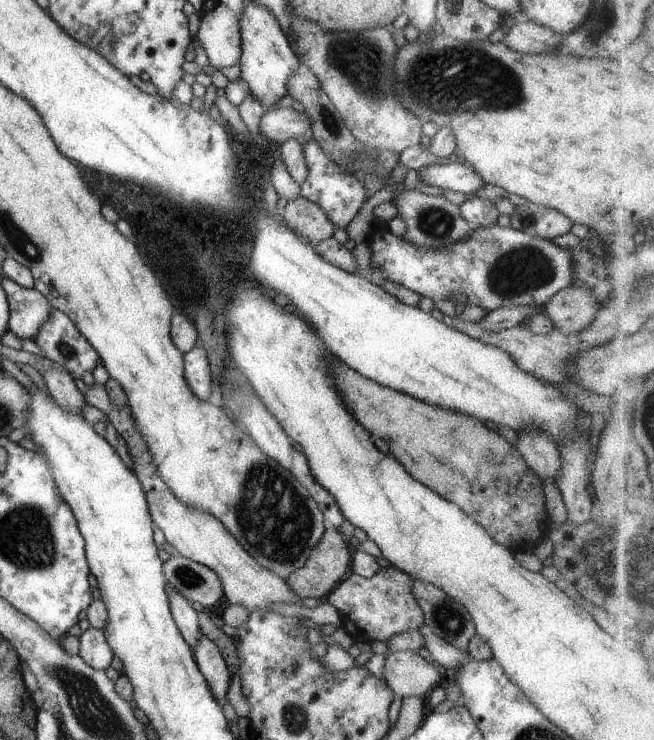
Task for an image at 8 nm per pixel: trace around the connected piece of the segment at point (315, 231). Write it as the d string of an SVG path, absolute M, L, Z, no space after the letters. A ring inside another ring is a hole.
M302 196L289 200L281 213L290 230L312 245L332 238L336 230L322 208Z

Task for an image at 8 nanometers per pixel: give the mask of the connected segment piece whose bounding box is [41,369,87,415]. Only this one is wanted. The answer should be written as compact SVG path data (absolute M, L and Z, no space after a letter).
M52 369L41 374L55 403L62 410L80 415L87 402L74 380L68 374Z

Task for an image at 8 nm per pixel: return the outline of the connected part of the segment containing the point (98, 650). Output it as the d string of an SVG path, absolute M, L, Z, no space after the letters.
M89 626L79 637L79 655L95 669L104 671L110 666L114 651L103 630Z

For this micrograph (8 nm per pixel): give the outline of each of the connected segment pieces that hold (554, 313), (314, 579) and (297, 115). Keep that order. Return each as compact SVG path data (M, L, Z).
M570 284L554 293L541 309L550 317L554 329L562 331L565 335L572 335L591 324L599 306L590 291Z
M334 527L327 528L318 544L315 544L310 551L304 566L287 576L287 583L293 588L294 592L297 592L301 600L307 597L325 600L329 592L332 592L332 589L338 583L341 583L344 580L344 576L348 574L348 568L351 565L350 560L353 557L353 544L339 529Z
M294 107L270 109L262 116L259 130L262 136L278 144L294 139L302 145L313 138L309 114Z

